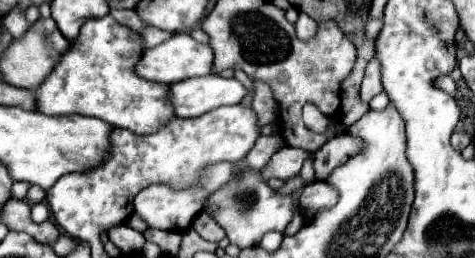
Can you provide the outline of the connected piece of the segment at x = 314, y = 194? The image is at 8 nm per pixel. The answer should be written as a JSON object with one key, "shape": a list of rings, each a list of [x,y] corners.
{"shape":[[[316,180],[302,188],[300,208],[302,208],[302,212],[306,212],[306,216],[312,216],[314,212],[318,212],[318,208],[334,206],[336,200],[338,200],[338,194],[334,194],[334,188],[330,188],[322,180]]]}

